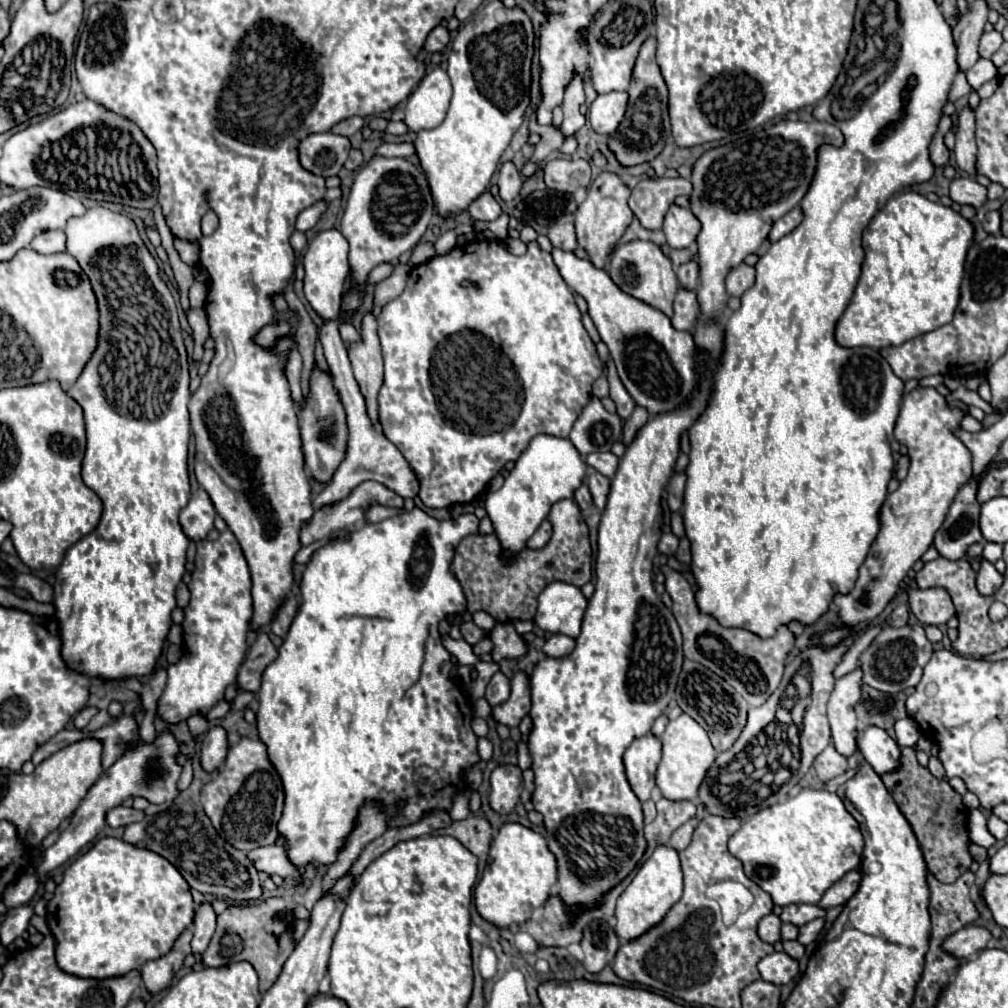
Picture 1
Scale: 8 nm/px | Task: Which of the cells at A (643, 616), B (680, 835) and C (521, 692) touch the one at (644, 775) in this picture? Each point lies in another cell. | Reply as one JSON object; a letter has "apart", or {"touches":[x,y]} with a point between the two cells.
{"A":{"touches":[625,770]},"B":"apart","C":"apart"}

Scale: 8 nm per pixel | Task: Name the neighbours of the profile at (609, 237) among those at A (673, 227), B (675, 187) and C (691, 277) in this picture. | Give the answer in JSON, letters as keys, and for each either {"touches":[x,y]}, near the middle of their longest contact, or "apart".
{"A":"apart","B":{"touches":[629,204]},"C":"apart"}

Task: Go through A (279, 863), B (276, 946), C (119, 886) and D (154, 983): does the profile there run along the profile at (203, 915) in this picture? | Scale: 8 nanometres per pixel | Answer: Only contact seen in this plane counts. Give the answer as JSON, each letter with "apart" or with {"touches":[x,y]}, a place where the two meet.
{"A":"apart","B":{"touches":[212,935]},"C":{"touches":[194,915]},"D":{"touches":[191,938]}}

